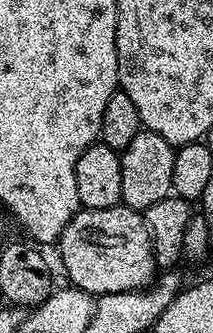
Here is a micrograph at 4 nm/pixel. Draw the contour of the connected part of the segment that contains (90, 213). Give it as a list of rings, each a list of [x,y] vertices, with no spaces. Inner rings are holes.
[[[125,205],[100,210],[80,208],[69,220],[57,243],[63,270],[72,287],[86,294],[116,294],[141,290],[152,285],[157,274],[151,233],[147,231],[142,213]]]

